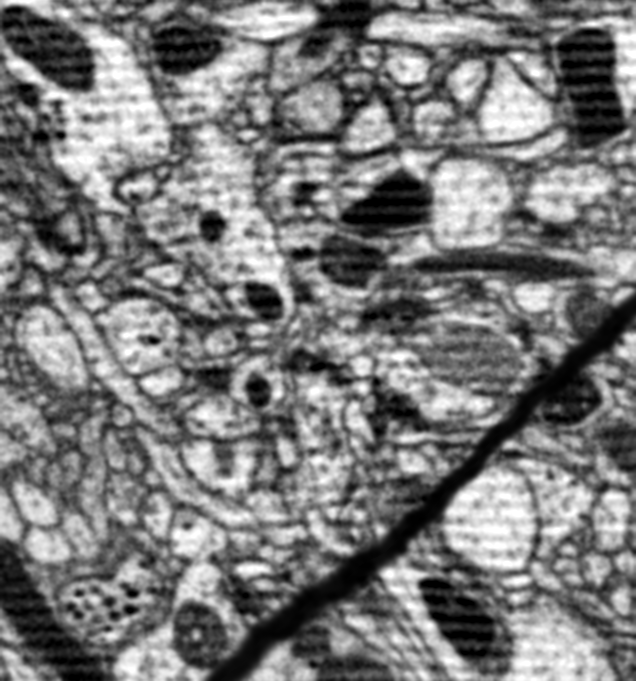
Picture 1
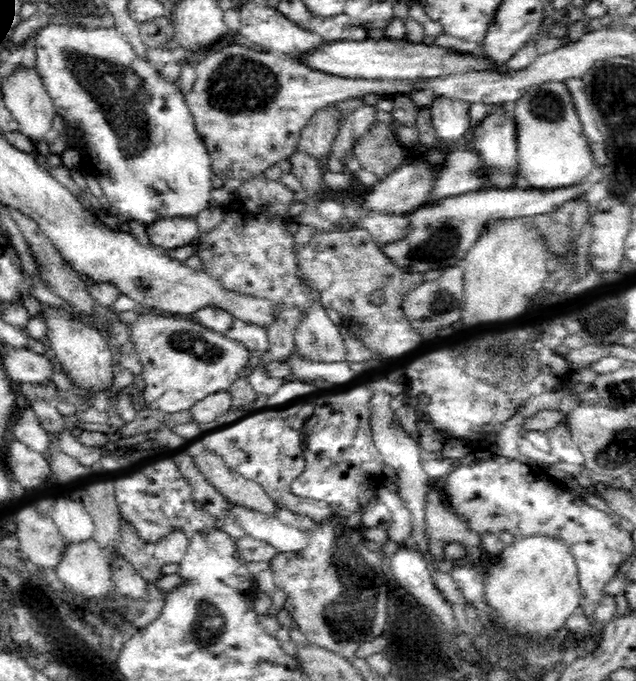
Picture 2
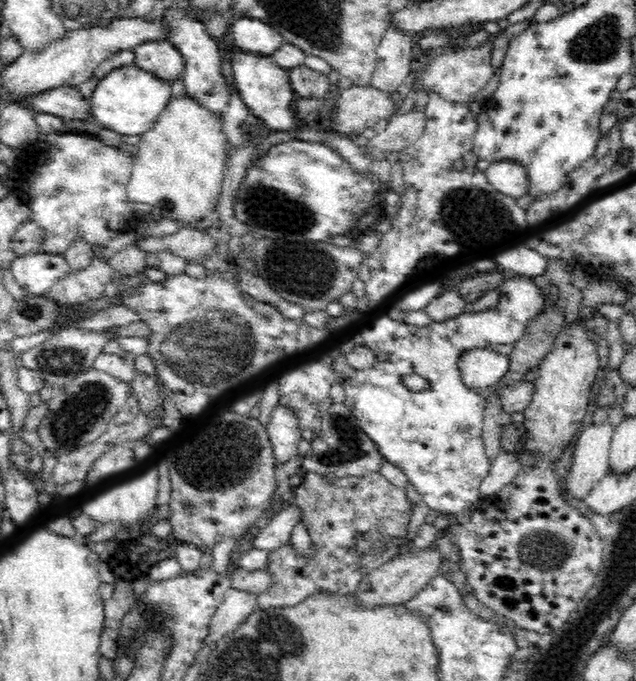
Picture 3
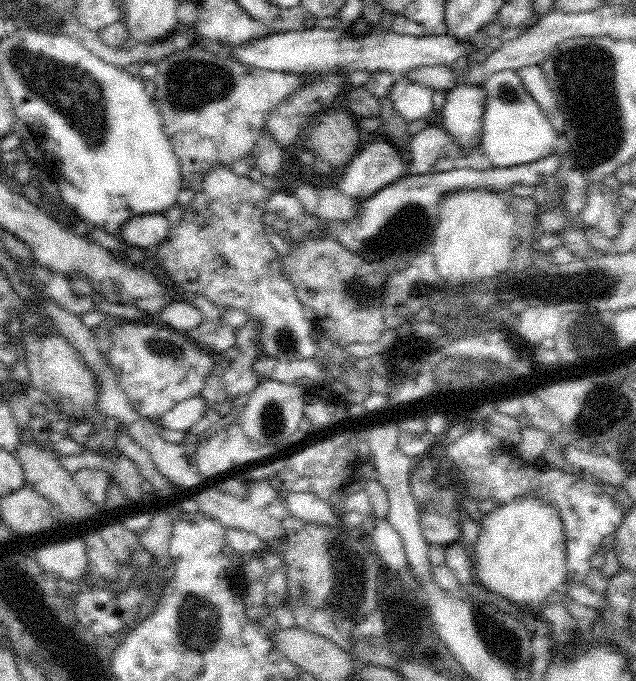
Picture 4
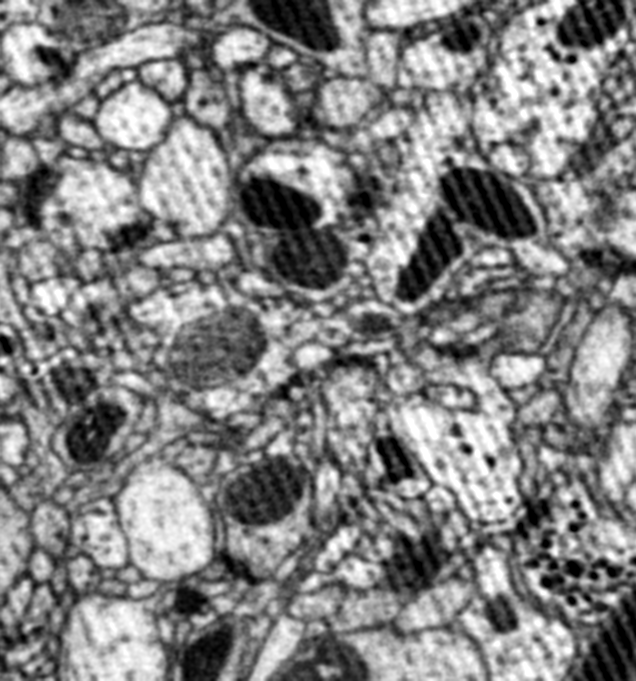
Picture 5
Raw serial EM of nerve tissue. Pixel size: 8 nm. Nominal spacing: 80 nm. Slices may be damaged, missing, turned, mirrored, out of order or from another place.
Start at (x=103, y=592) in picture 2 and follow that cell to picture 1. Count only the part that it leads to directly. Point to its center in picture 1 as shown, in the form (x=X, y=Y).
(x=50, y=547)

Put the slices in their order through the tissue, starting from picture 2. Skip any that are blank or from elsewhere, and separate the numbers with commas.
2, 4, 1, 5, 3

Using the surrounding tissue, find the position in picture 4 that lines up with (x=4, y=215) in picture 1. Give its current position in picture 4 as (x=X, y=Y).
(x=16, y=252)

